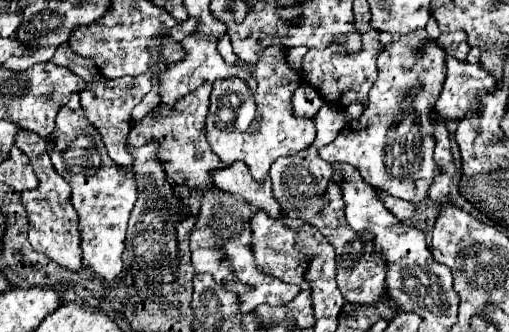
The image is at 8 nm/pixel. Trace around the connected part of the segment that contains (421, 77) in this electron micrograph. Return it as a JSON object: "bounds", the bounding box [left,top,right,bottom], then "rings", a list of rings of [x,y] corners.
{"bounds":[319,30,445,204],"rings":[[[425,30],[415,36],[395,36],[393,46],[385,48],[377,60],[379,76],[371,88],[367,112],[359,120],[347,122],[337,138],[319,150],[325,162],[351,164],[369,186],[413,204],[419,204],[427,196],[433,182],[433,106],[445,80],[443,48],[431,44],[417,56],[415,50],[421,42],[425,42]]]}

